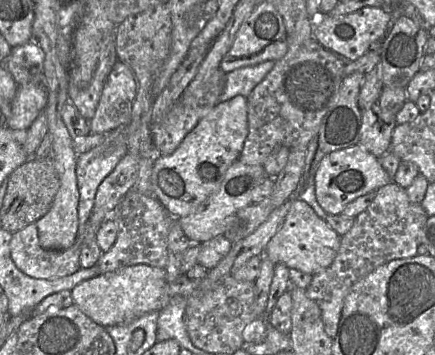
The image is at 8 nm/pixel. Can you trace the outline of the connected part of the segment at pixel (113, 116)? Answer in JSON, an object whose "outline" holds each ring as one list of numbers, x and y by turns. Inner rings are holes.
{"outline":[[117,60,104,83,94,116,88,121,90,133,108,134,128,125,136,92,132,70]]}

